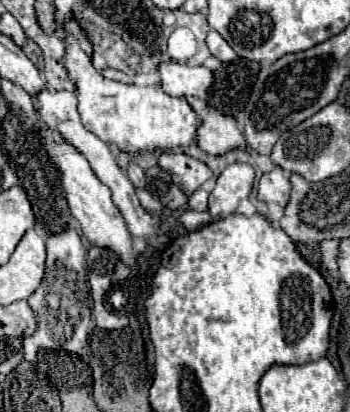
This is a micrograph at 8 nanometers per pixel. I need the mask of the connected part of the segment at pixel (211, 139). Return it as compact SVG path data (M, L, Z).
M188 98L188 102L202 118L202 128L198 128L196 142L204 152L220 156L236 148L250 150L234 116L220 112L218 108L202 102L200 98Z

